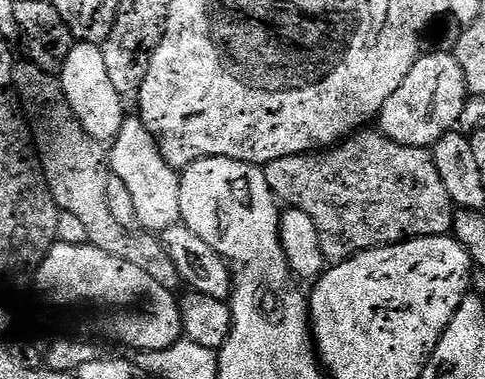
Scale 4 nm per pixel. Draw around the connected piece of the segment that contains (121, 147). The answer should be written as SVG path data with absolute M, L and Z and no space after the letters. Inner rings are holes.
M124 122L119 136L110 144L110 168L118 182L132 194L141 227L152 233L162 233L183 218L180 172L165 159L158 139L146 122L138 122Z

